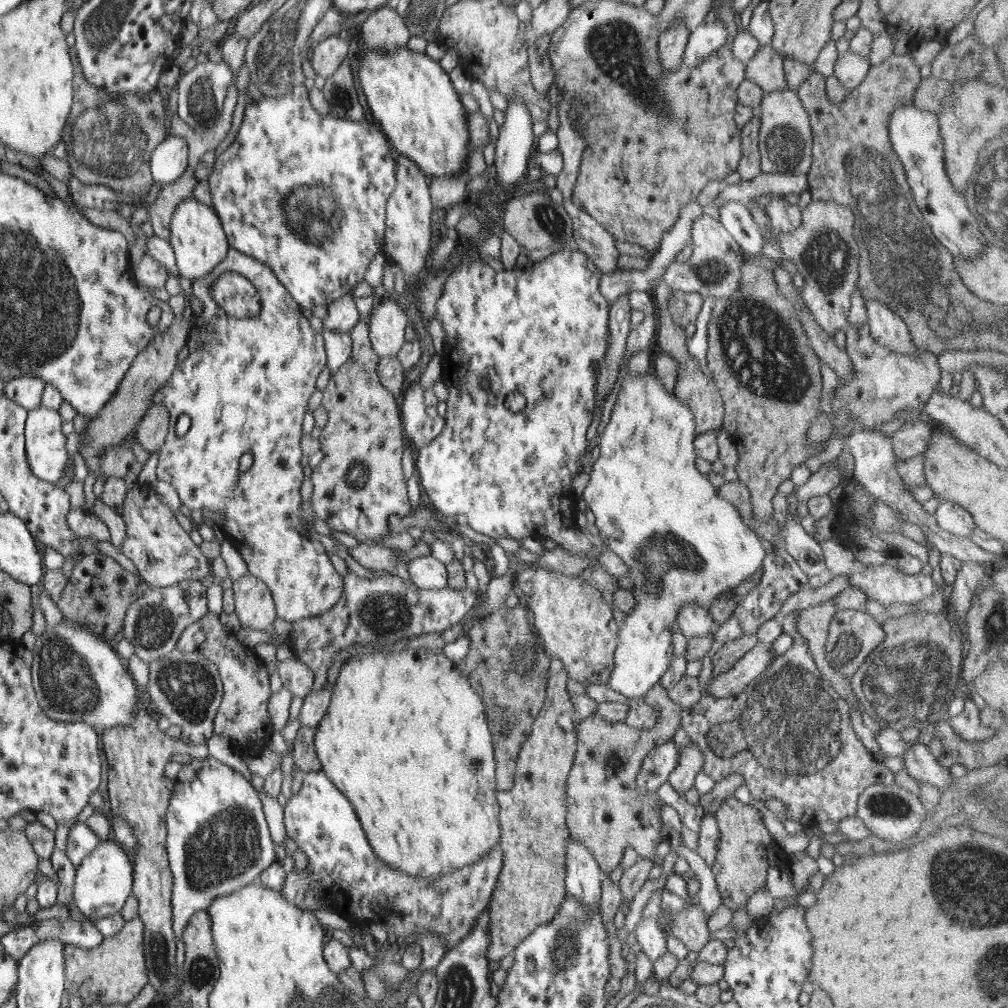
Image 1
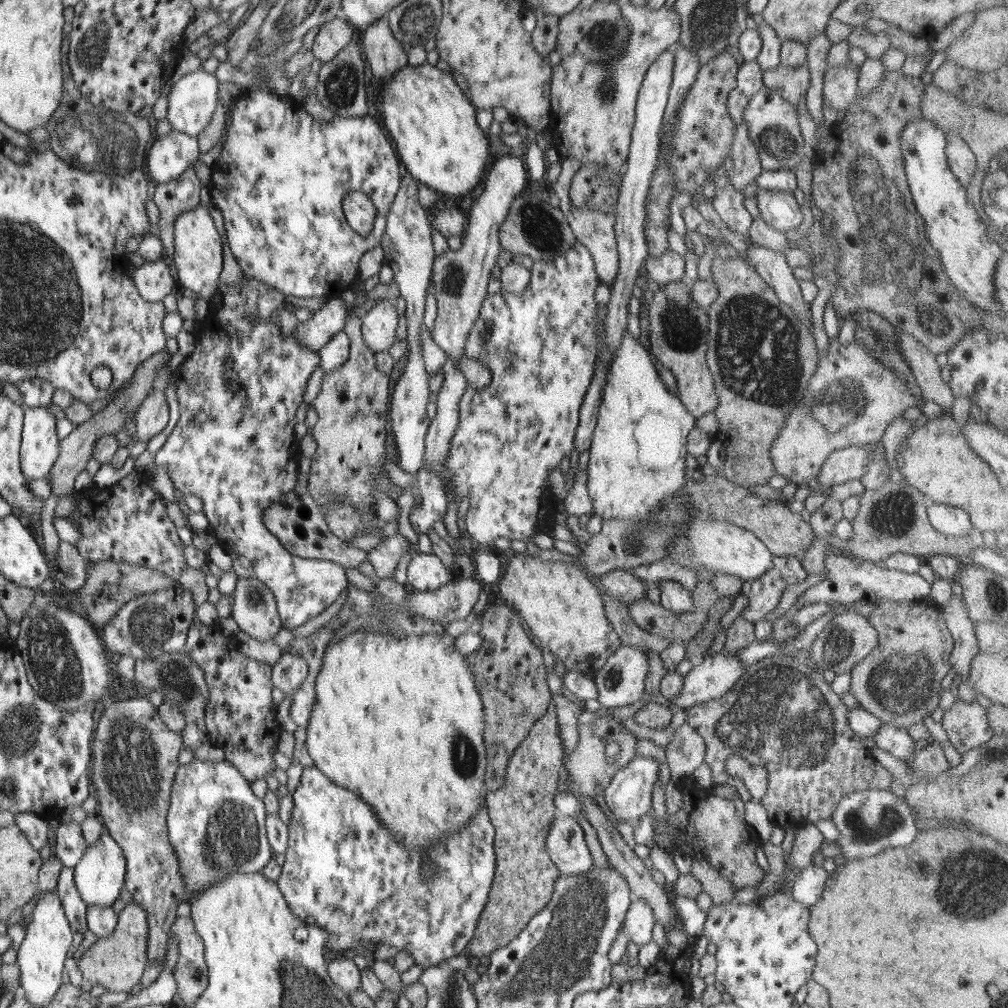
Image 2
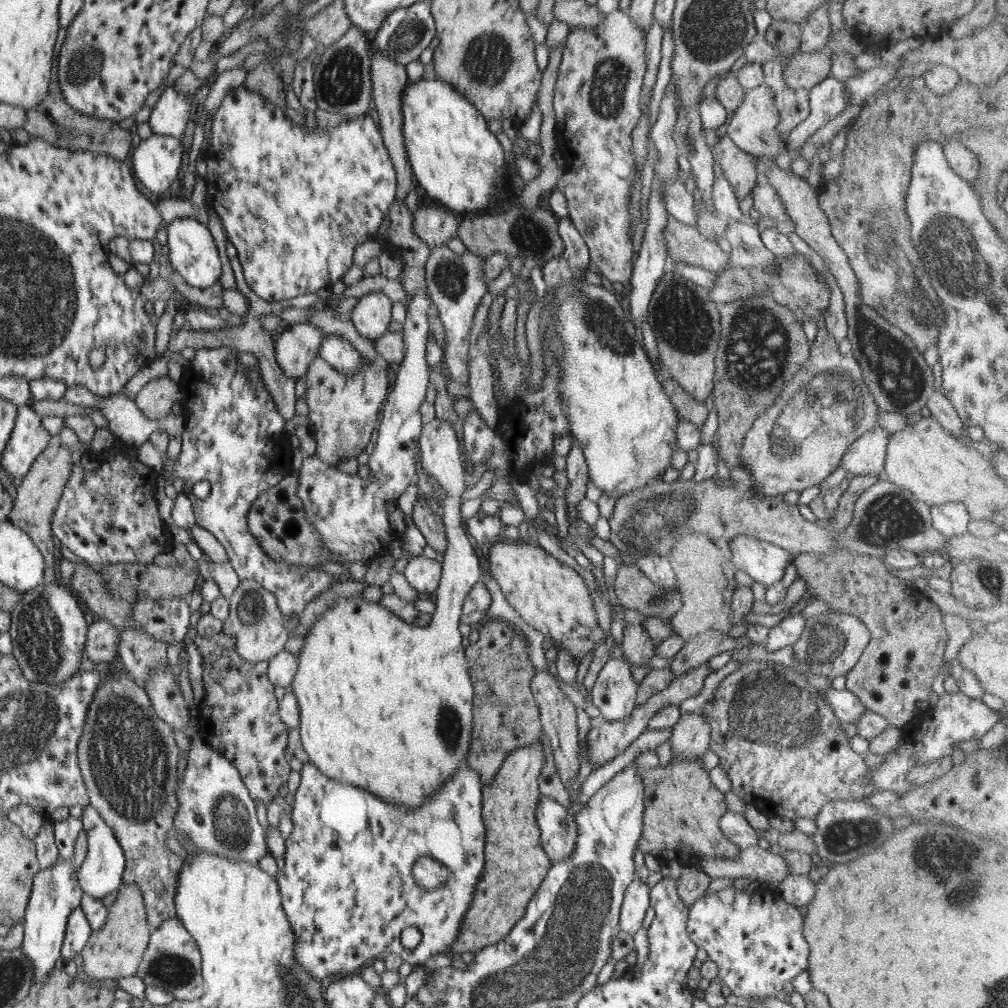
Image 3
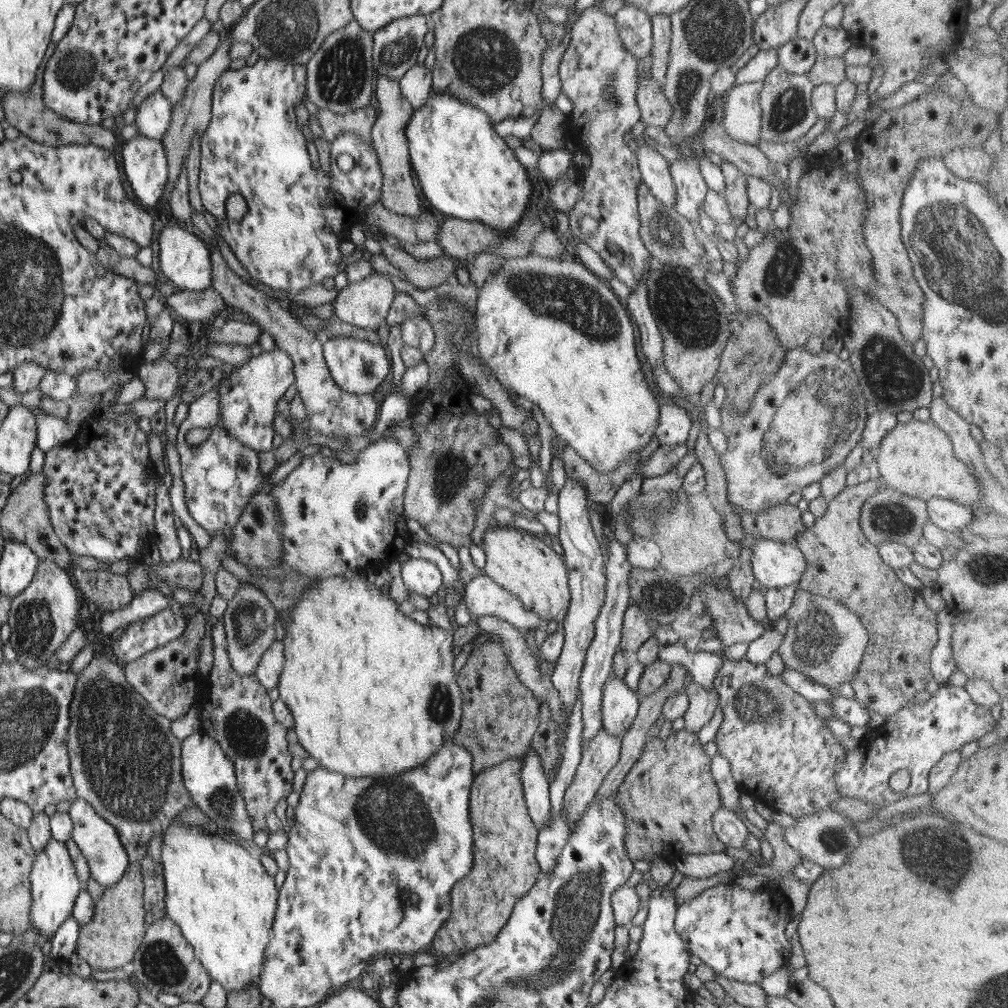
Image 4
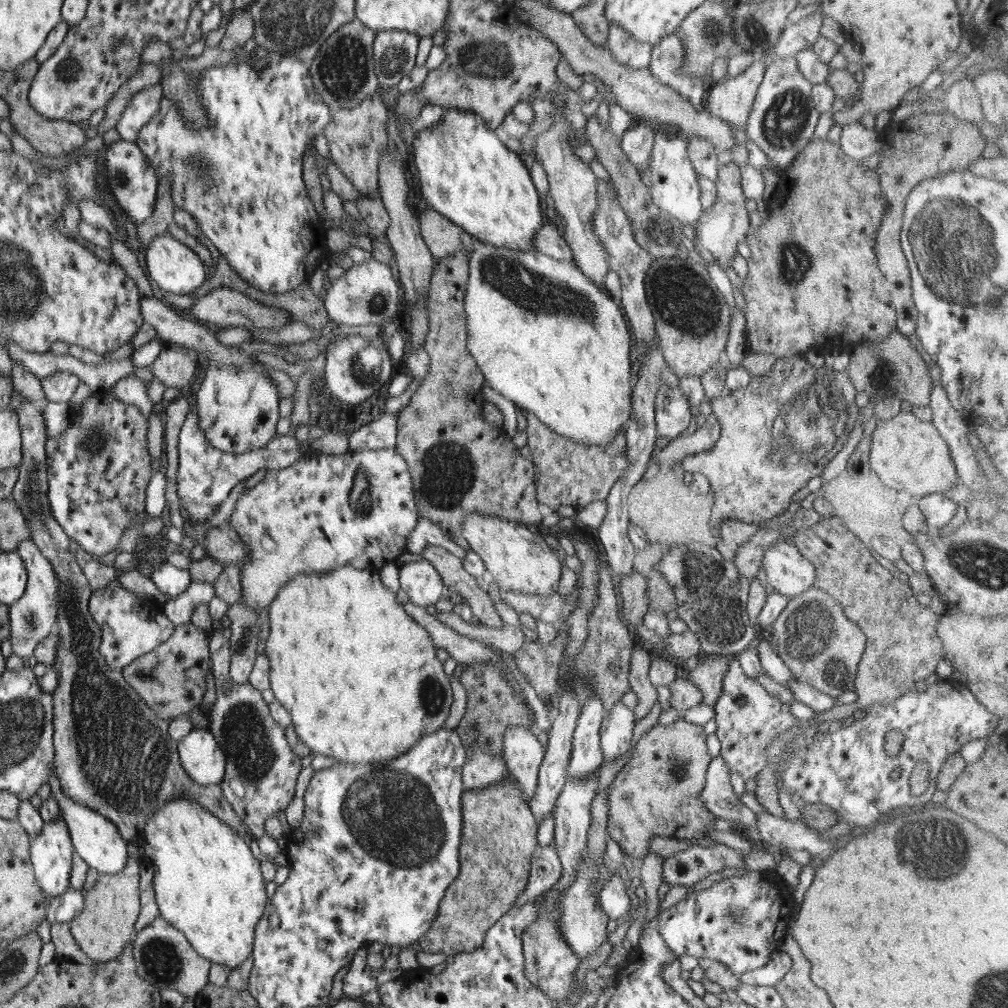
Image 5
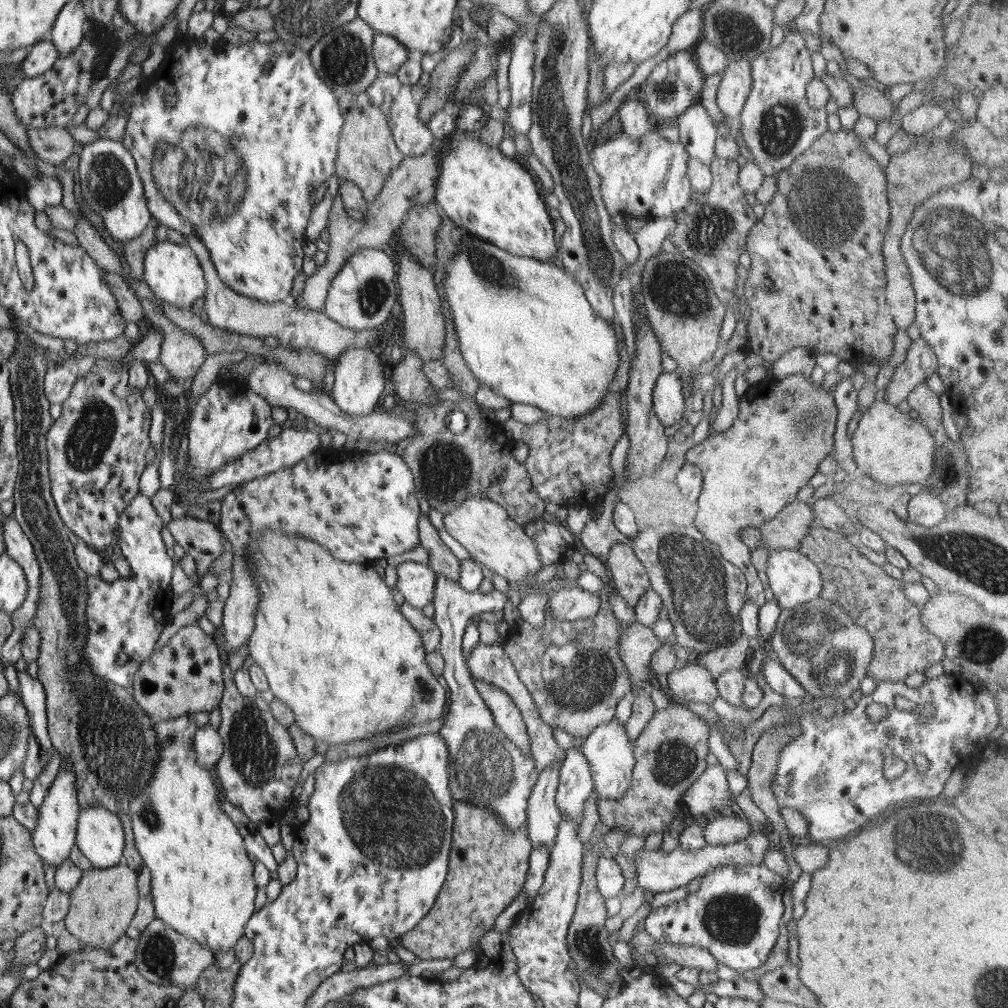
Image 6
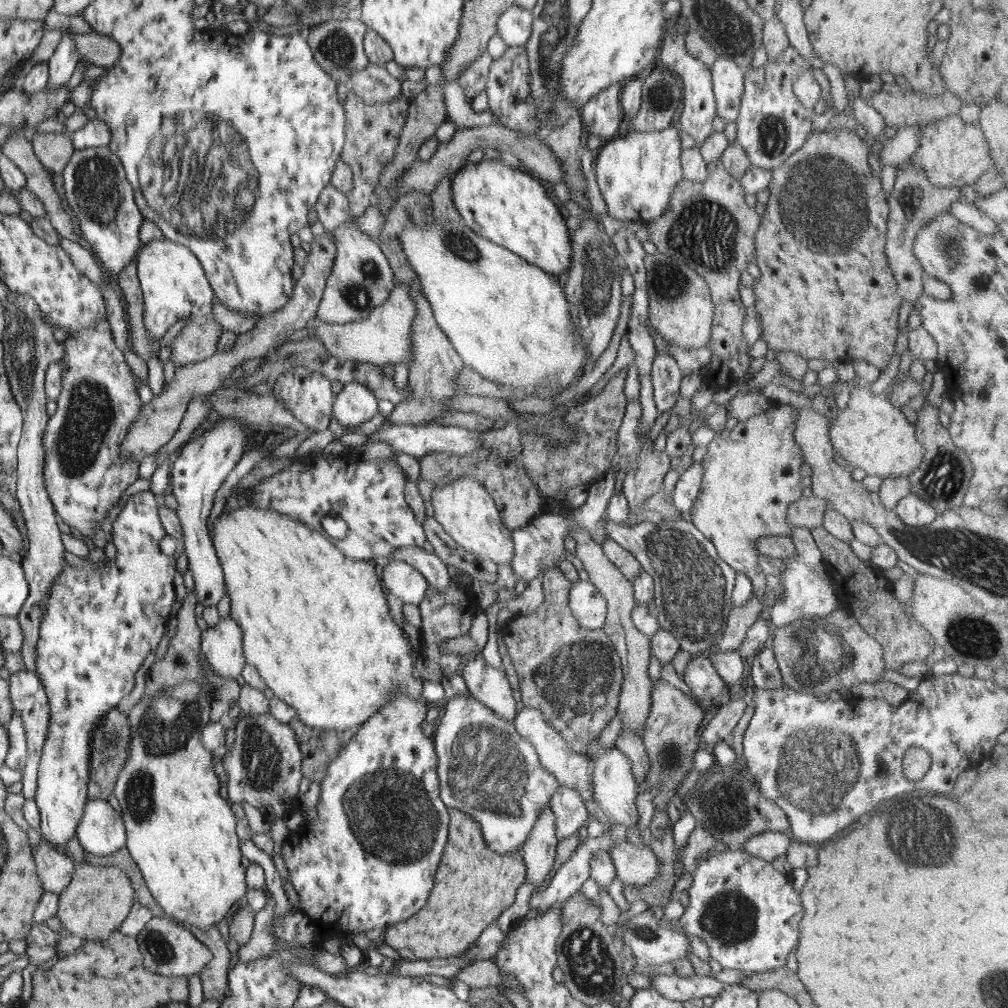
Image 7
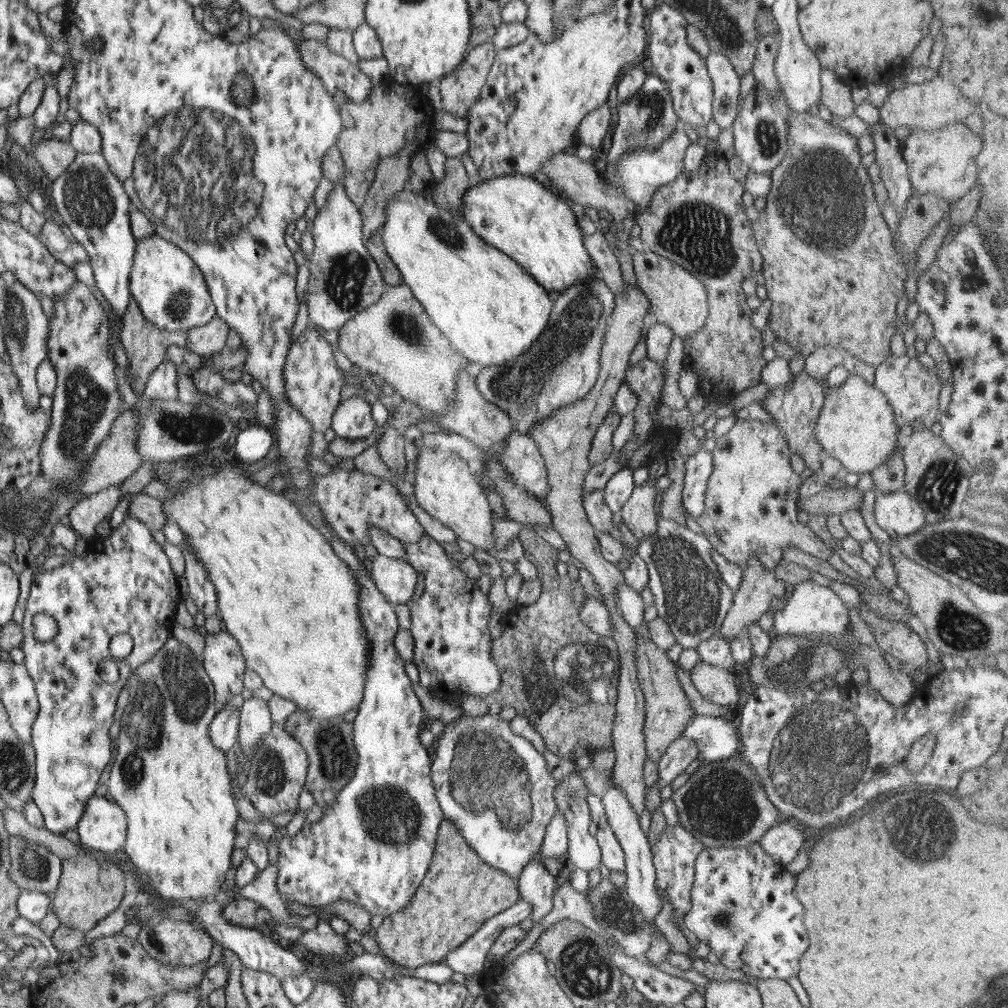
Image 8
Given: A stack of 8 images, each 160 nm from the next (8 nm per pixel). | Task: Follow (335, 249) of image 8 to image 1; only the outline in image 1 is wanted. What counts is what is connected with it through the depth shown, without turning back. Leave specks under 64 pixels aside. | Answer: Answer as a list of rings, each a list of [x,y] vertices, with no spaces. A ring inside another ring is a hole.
[[[390,298],[378,301],[372,311],[369,337],[379,357],[396,357],[405,345],[408,318],[404,310]]]

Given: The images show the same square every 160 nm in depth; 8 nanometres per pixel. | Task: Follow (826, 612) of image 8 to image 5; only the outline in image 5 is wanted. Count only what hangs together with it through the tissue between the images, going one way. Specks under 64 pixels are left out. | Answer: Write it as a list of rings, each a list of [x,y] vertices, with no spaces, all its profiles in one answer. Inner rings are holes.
[[[782,540],[764,552],[762,565],[767,582],[788,598],[808,590],[815,584],[815,568],[793,542]]]

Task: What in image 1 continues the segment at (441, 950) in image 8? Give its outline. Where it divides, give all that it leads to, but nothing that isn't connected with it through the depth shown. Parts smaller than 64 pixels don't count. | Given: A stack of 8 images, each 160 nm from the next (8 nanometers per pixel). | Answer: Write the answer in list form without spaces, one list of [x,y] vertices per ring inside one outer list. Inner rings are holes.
[[[553,657],[549,664],[544,706],[516,759],[515,786],[496,793],[500,805],[499,847],[503,853],[503,867],[488,905],[491,945],[486,954],[494,965],[503,957],[511,956],[537,926],[552,922],[567,895],[565,878],[570,834],[566,824],[569,809],[566,789],[575,760],[577,733],[576,728],[566,731],[558,720],[560,716],[575,714],[566,690],[568,679],[562,661]]]

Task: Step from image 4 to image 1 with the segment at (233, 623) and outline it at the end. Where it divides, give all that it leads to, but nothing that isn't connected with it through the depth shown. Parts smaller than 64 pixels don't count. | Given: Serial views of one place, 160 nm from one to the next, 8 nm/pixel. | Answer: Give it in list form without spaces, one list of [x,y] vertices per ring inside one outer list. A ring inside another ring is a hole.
[[[252,573],[233,582],[235,612],[243,629],[271,630],[277,619],[275,604],[269,588]]]

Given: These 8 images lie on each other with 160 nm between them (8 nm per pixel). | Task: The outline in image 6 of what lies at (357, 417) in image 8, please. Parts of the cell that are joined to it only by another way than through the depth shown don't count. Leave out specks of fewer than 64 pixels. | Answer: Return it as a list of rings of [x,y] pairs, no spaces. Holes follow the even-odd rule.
[[[352,347],[345,350],[335,364],[335,379],[332,388],[332,398],[335,403],[352,416],[369,415],[378,410],[382,403],[380,396],[386,388],[385,373],[382,371],[383,361],[368,347]]]

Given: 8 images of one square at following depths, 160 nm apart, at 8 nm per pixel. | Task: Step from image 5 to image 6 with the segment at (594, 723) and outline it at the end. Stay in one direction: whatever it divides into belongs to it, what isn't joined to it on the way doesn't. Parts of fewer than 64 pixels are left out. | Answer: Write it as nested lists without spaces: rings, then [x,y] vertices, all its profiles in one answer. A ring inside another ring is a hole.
[[[574,739],[573,745],[569,749],[565,749],[565,760],[561,764],[559,771],[559,785],[555,801],[562,812],[562,815],[572,817],[578,824],[583,819],[584,802],[590,796],[594,788],[593,776],[590,771],[590,764],[586,760],[586,756],[581,751],[582,739]]]

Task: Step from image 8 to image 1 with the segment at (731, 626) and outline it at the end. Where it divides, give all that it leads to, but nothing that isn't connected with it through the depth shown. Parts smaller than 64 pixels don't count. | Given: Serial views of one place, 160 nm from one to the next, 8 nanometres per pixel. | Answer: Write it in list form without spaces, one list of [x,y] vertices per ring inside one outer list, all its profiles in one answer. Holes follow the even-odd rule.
[[[693,742],[685,747],[680,746],[679,753],[678,765],[670,773],[668,782],[678,794],[684,796],[694,786],[694,778],[703,770],[705,759],[700,748]]]

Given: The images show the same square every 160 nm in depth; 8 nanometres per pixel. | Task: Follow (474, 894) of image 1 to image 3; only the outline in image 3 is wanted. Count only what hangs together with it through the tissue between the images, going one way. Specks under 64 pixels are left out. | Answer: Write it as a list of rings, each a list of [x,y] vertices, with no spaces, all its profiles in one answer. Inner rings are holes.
[[[305,761],[304,767],[299,772],[301,774],[300,785],[297,788],[295,799],[291,804],[291,819],[293,822],[293,831],[288,838],[285,838],[285,865],[284,868],[276,874],[279,891],[281,892],[282,904],[287,919],[291,924],[292,930],[297,934],[297,943],[295,944],[294,960],[310,974],[310,978],[325,982],[350,975],[359,974],[359,972],[379,958],[398,955],[404,962],[409,962],[412,966],[424,966],[430,958],[440,955],[440,952],[448,950],[451,944],[455,942],[459,935],[459,928],[462,926],[465,914],[471,907],[475,888],[485,868],[485,844],[486,844],[486,827],[482,818],[482,787],[483,784],[479,779],[479,775],[470,767],[460,767],[447,783],[437,790],[433,800],[417,806],[410,810],[401,804],[392,804],[378,798],[375,794],[364,790],[358,786],[354,786],[340,779],[333,779],[326,776],[315,768],[315,765],[309,761]],[[429,856],[441,862],[450,870],[446,882],[439,888],[425,890],[414,882],[412,878],[412,865],[416,863],[420,857]],[[407,926],[415,926],[420,929],[422,938],[417,947],[410,951],[405,949],[400,943],[400,934]]]

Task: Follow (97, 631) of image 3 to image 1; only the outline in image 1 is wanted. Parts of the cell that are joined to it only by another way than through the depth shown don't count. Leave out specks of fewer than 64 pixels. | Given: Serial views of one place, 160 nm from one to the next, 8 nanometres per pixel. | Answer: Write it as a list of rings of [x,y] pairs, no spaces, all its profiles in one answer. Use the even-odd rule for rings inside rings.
[[[199,579],[185,580],[166,588],[149,588],[126,611],[119,638],[127,638],[134,646],[134,655],[150,664],[176,649],[182,632],[200,620],[208,611],[207,587]]]

